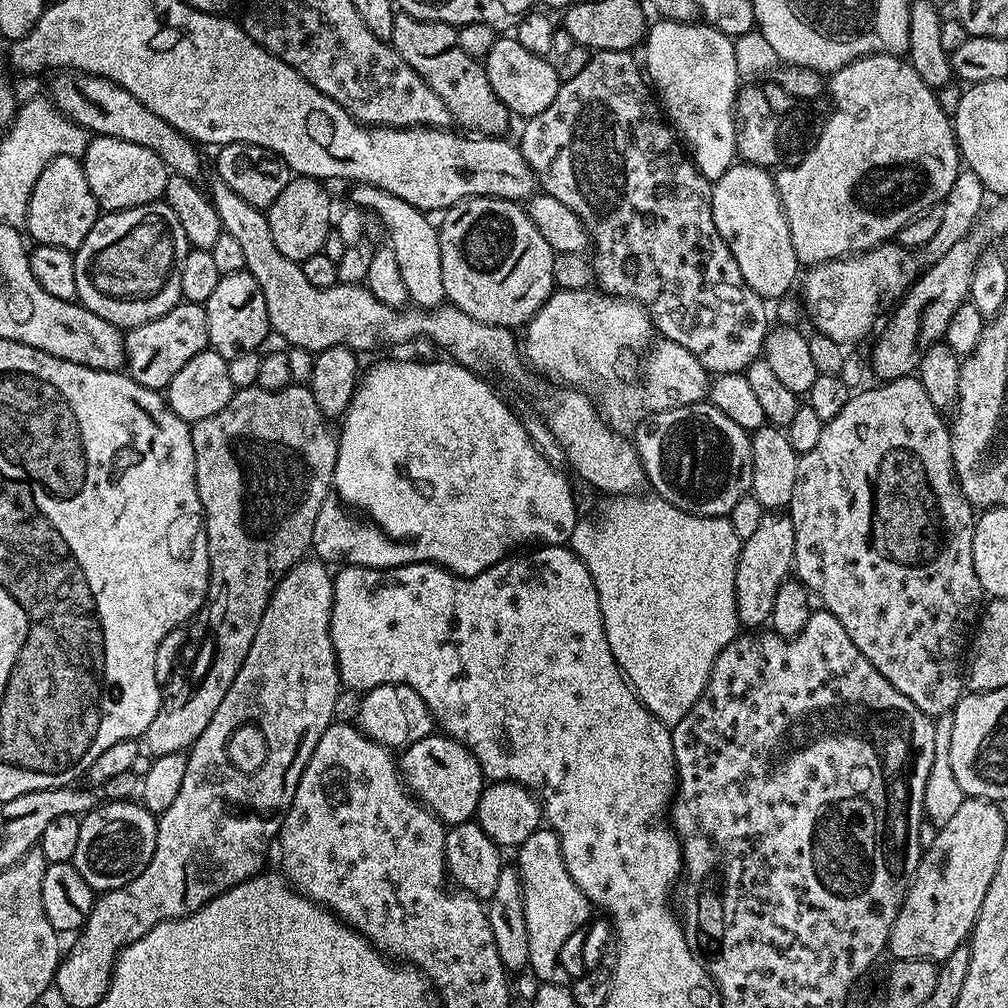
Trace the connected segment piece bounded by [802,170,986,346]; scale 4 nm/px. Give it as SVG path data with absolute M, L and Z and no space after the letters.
M962 170L943 202L942 226L938 226L938 234L926 246L910 249L898 242L885 242L869 252L813 265L804 280L802 302L819 335L843 346L862 339L871 330L872 323L879 318L884 307L887 309L895 305L925 268L938 262L938 258L942 258L942 254L946 254L954 242L962 242L962 238L975 229L986 208L984 196L986 189L978 174Z

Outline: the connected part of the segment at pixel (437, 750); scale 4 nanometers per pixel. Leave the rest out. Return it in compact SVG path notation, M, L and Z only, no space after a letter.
M433 734L409 744L399 757L398 767L408 791L445 825L466 824L475 817L486 777L478 758L451 736Z

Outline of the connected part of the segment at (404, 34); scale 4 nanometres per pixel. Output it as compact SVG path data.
M398 14L394 18L394 30L390 43L392 49L406 62L406 66L414 66L414 70L427 82L430 90L434 90L434 94L438 94L438 98L442 98L442 102L446 102L446 110L450 110L452 119L457 125L460 123L464 127L461 129L472 134L497 138L503 137L507 133L504 131L508 128L508 120L510 121L508 108L494 94L494 90L486 78L483 63L470 54L466 54L466 50L462 50L462 46L458 46L457 25L419 20L413 16Z

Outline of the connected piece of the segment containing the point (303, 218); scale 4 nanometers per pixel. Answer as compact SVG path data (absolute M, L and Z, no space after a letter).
M293 175L286 190L282 190L282 194L278 194L278 198L274 198L274 202L266 209L270 234L274 246L278 246L278 254L303 262L323 253L326 238L334 228L332 200L324 188L327 187L312 176Z

